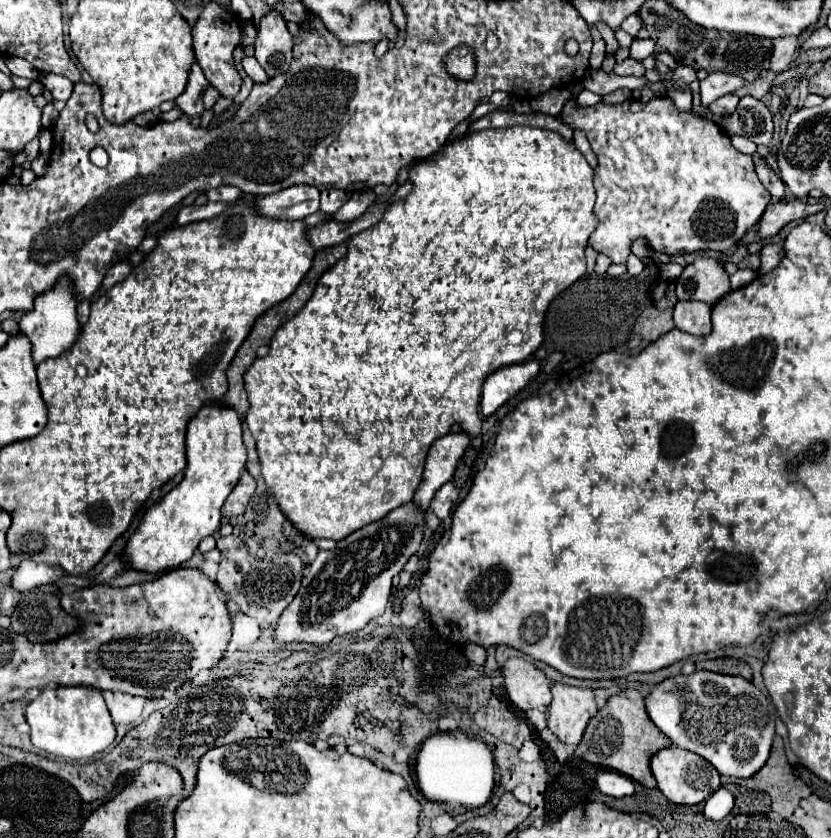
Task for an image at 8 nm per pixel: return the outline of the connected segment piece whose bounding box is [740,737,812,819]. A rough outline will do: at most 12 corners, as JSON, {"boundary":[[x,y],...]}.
{"boundary":[[780,737],[764,769],[740,785],[772,797],[770,819],[788,819],[812,793],[792,773]]}

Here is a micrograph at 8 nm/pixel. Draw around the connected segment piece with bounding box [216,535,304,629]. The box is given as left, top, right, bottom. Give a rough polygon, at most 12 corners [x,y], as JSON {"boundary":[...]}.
{"boundary":[[220,537],[216,583],[262,629],[300,587],[300,555],[254,559]]}

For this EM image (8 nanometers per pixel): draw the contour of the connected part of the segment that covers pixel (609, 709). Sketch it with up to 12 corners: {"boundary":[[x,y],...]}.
{"boundary":[[636,689],[590,719],[576,757],[656,787],[650,757],[670,739]]}

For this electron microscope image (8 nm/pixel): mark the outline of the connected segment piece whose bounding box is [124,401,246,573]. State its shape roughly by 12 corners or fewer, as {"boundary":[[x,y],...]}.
{"boundary":[[222,401],[186,431],[184,479],[126,545],[132,569],[188,561],[246,463]]}

